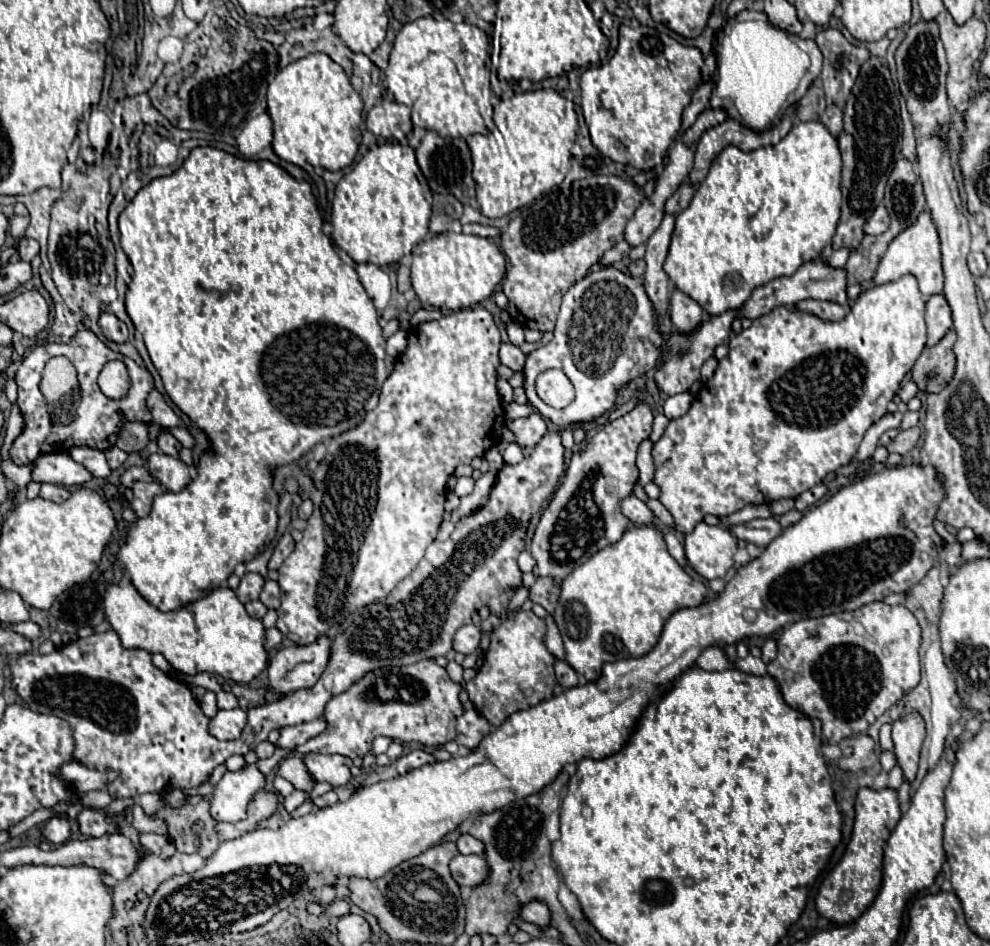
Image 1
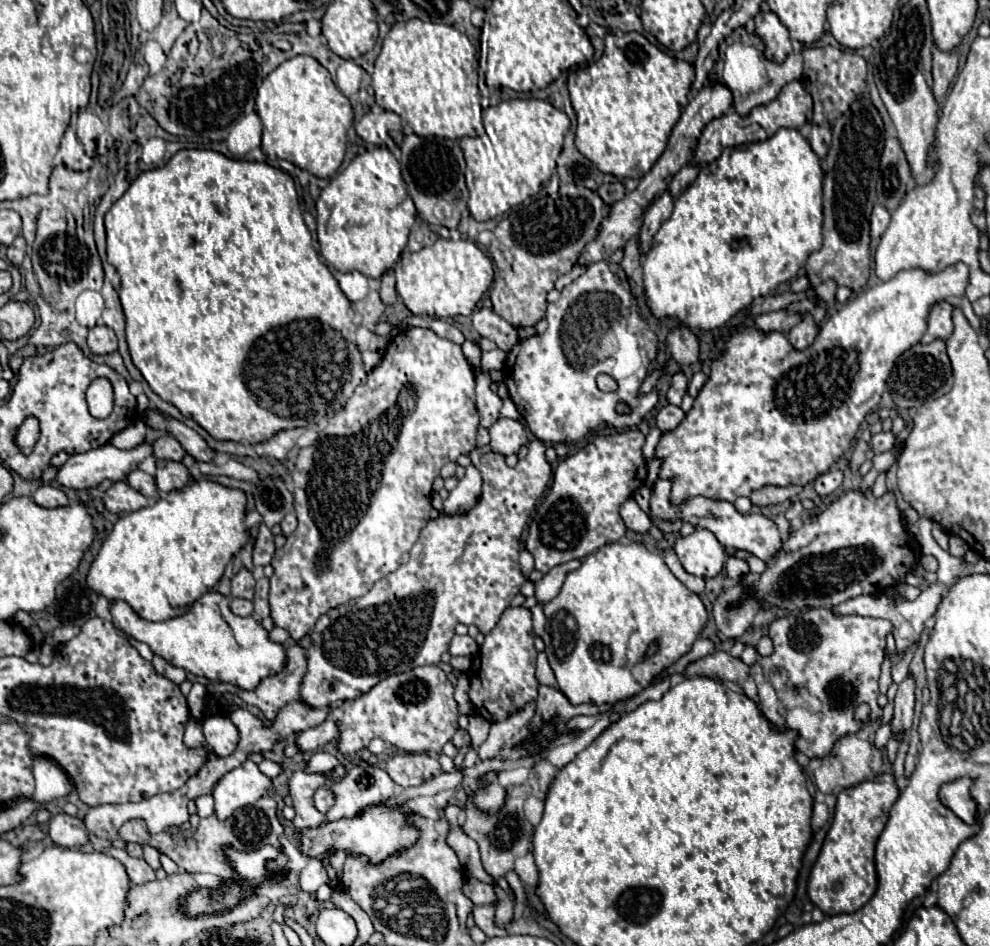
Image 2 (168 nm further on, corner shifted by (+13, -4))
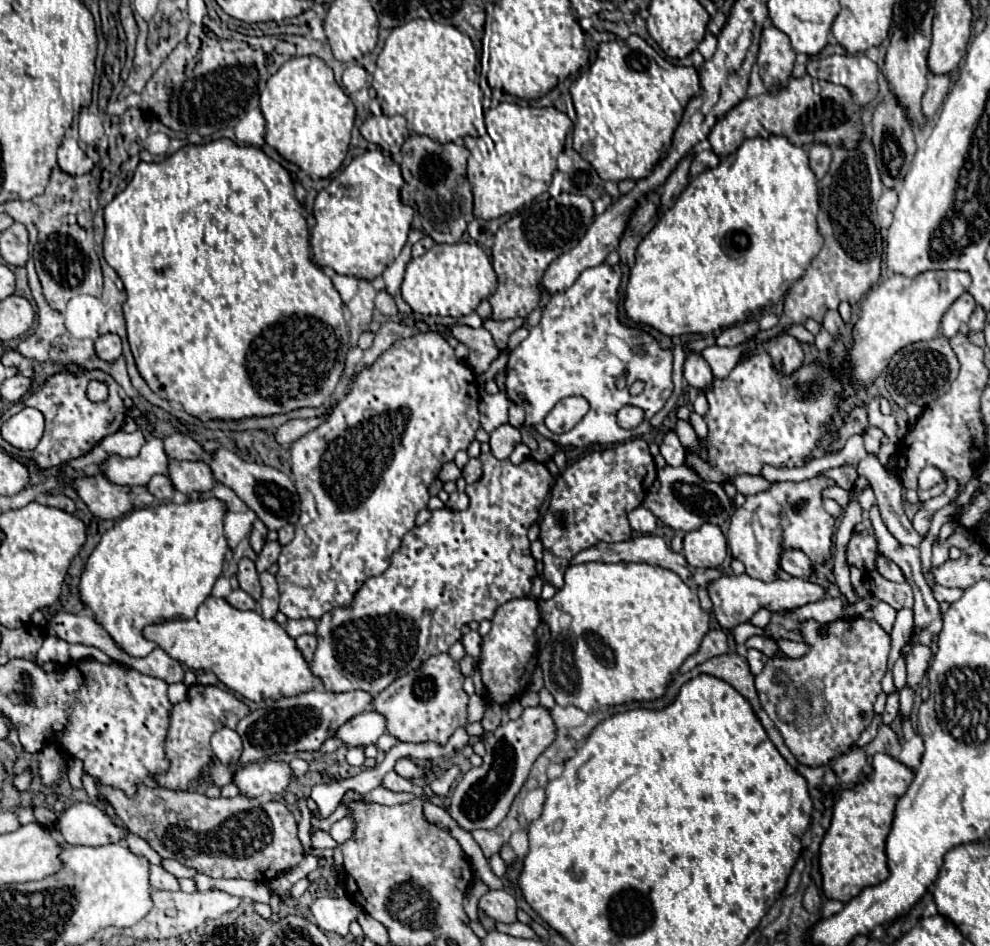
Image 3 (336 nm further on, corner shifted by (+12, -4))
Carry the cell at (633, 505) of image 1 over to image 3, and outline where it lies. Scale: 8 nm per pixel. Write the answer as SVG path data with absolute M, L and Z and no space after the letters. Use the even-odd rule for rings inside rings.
M637 507L629 513L629 523L631 523L631 529L641 533L641 535L647 535L647 533L655 533L657 529L657 519L653 517L653 513L645 507Z

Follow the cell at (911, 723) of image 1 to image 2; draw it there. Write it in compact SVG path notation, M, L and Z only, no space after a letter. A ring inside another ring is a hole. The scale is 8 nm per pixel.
M908 675L900 685L898 693L894 699L894 719L892 719L892 731L904 731L908 733L912 727L912 717L914 717L914 679Z

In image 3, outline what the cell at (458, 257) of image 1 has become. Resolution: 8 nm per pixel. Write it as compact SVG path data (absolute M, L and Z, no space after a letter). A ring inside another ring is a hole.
M459 241L453 245L433 245L421 257L411 259L405 269L401 293L417 315L461 317L473 313L477 305L493 293L495 285L497 277L485 251L475 243Z

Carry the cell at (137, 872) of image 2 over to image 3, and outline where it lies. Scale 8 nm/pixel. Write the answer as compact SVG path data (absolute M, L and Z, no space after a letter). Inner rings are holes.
M151 865L149 867L149 883L155 889L169 889L169 891L177 891L179 889L177 879L171 873L167 873L161 865Z

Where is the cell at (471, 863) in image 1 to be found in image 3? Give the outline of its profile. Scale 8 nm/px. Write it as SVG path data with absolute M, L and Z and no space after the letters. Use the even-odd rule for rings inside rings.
M489 889L479 901L479 909L485 911L485 915L495 921L503 921L503 923L517 921L517 917L515 917L517 903L507 891L491 891Z

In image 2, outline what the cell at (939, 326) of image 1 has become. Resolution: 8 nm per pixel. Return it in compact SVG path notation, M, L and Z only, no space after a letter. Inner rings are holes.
M940 301L932 307L930 317L928 317L928 331L922 337L922 343L932 343L936 339L946 341L952 335L952 329L954 329L952 311L954 311L954 305L948 301Z

